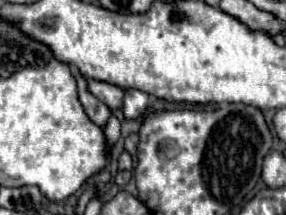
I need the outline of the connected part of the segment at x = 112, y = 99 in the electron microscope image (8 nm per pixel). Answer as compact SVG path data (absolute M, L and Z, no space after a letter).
M87 80L87 90L97 100L101 100L103 104L107 104L111 110L121 108L121 104L123 104L123 90L119 86L115 86L115 84L99 82L99 80Z

